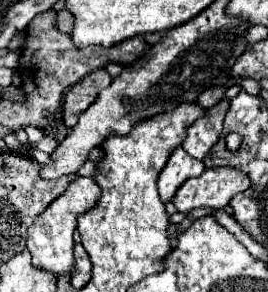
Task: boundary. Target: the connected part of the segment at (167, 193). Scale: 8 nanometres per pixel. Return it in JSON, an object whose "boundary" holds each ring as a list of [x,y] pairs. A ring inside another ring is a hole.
{"boundary":[[[177,147],[177,149],[171,153],[171,157],[169,157],[165,169],[161,171],[159,181],[157,181],[161,201],[163,201],[163,203],[169,203],[169,201],[173,199],[173,195],[177,193],[177,189],[179,189],[187,179],[191,179],[191,177],[195,177],[195,175],[201,175],[203,169],[205,169],[205,165],[203,165],[199,159],[193,159],[183,147]]]}

